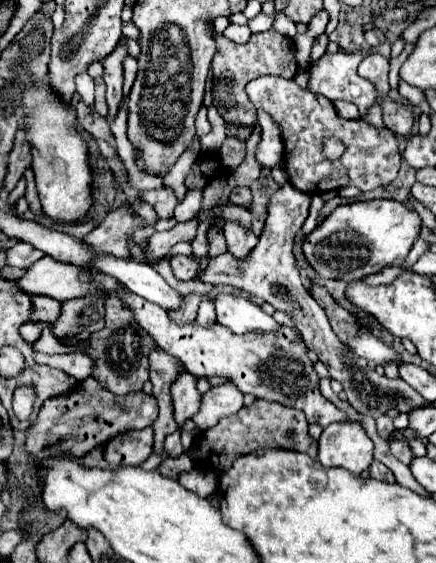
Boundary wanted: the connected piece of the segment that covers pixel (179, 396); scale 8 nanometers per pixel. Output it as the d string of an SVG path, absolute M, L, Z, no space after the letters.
M180 372L180 376L172 384L172 400L174 400L174 418L178 426L192 418L200 408L200 392L196 390L196 376L190 372Z

